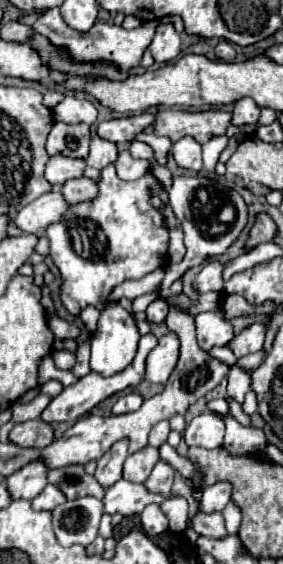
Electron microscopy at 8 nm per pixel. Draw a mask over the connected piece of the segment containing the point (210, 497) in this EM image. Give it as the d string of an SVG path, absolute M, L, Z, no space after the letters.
M217 482L213 486L207 486L201 494L201 502L199 502L199 510L205 512L205 514L211 514L211 512L221 512L227 502L231 500L231 486L229 482Z

